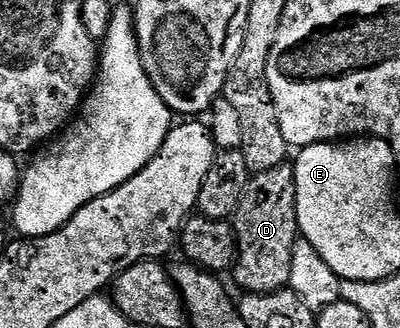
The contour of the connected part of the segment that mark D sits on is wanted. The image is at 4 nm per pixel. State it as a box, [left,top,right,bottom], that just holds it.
[233,162,299,293]

